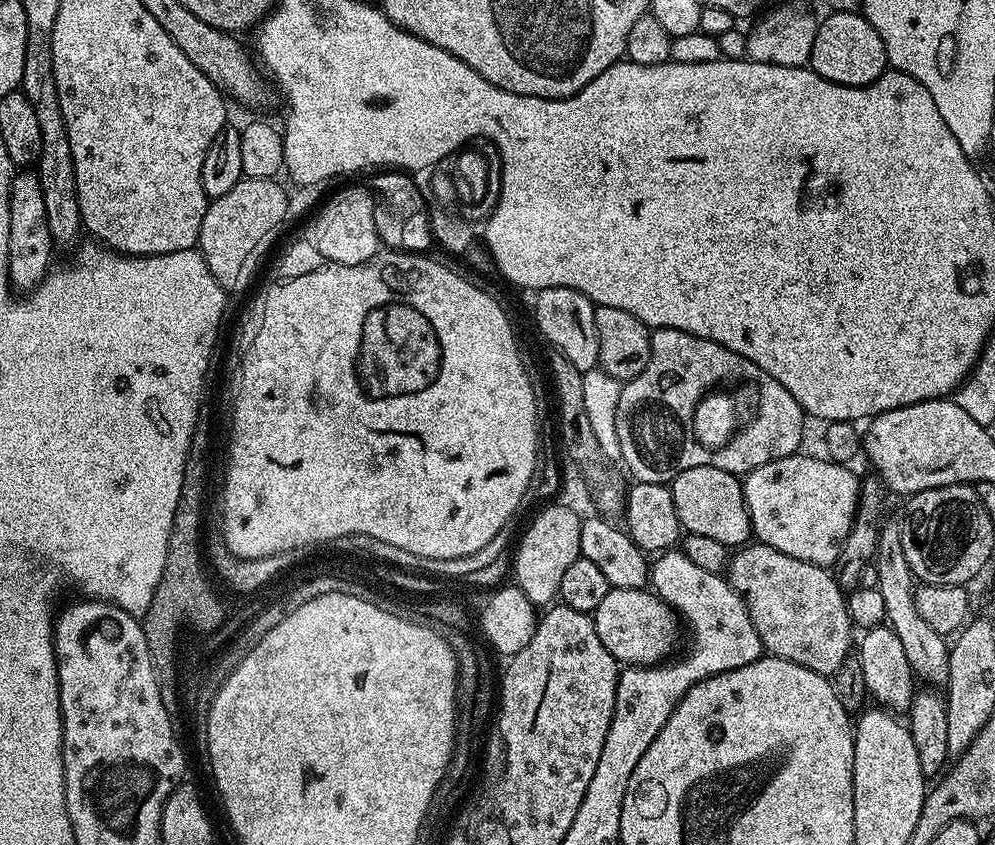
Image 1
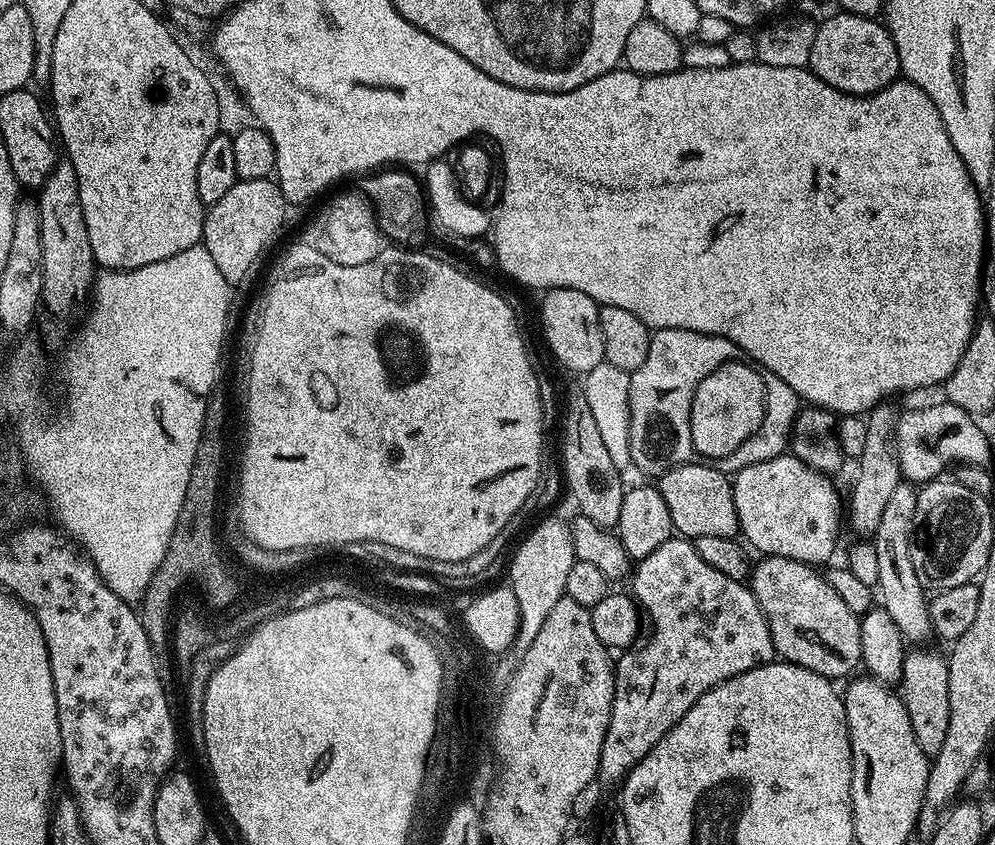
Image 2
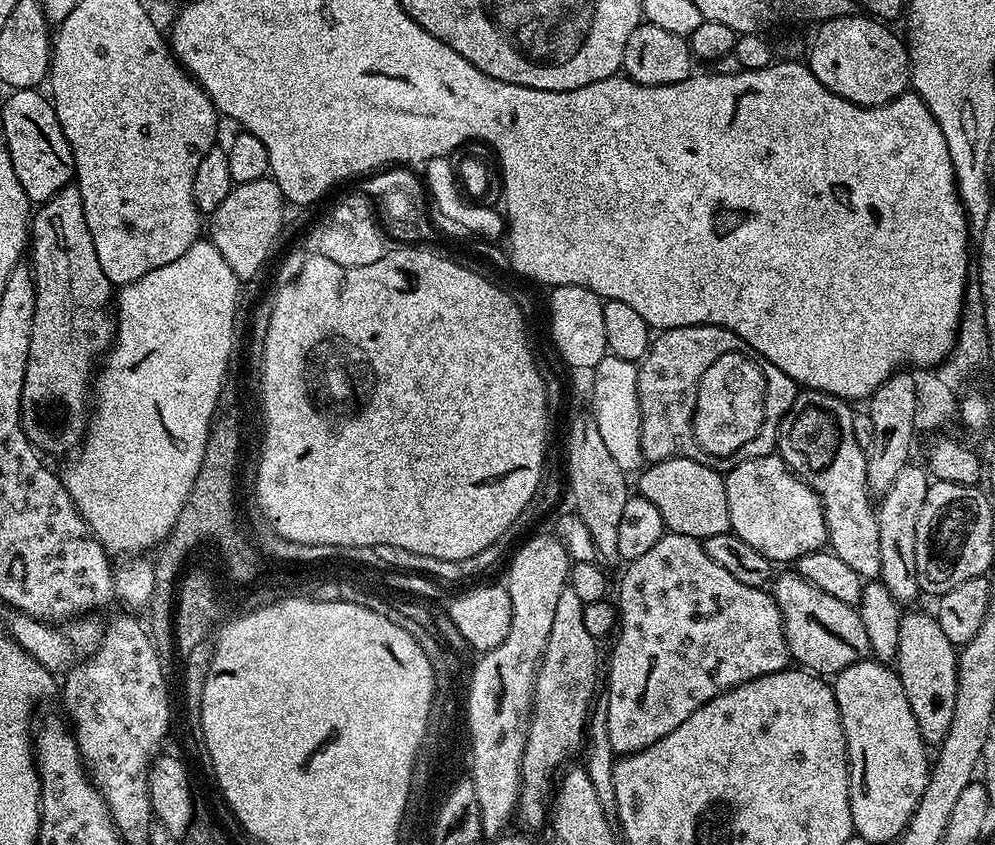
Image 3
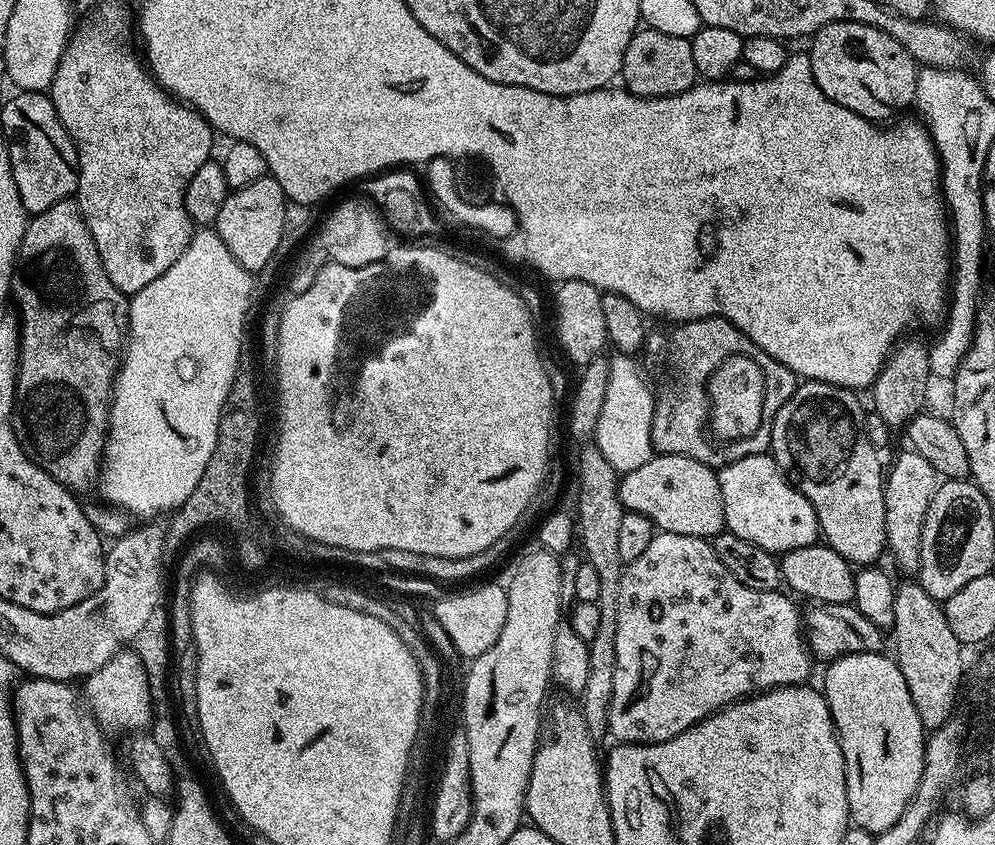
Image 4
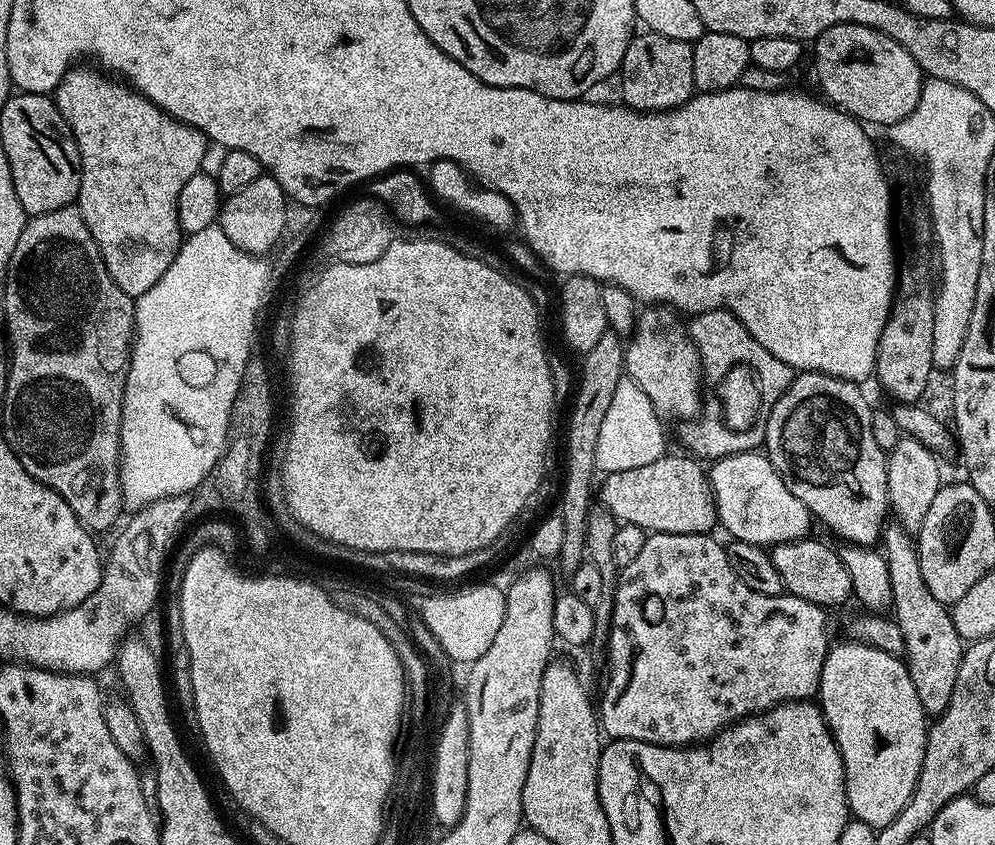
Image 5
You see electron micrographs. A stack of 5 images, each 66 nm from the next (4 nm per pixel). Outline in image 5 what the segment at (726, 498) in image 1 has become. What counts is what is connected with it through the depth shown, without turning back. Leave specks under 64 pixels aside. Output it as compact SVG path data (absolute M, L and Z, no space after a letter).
M665 454L658 458L658 462L650 462L647 466L607 473L604 481L598 484L598 500L604 503L601 504L603 511L615 517L620 524L633 524L649 534L665 532L702 536L711 533L718 521L708 472L699 459L683 455Z

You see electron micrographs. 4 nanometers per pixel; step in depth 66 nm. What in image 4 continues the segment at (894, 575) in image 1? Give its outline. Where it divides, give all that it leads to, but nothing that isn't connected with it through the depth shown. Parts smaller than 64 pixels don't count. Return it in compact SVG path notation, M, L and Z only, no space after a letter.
M905 450L888 468L884 482L884 525L886 526L886 552L912 578L920 571L922 554L922 526L932 495L938 487L938 475L930 462L913 450Z

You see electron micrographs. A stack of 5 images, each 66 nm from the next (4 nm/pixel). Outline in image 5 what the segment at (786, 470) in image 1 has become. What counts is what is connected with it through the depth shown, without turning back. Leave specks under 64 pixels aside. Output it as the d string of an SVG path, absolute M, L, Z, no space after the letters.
M763 451L739 452L715 461L708 472L712 493L716 499L716 518L719 527L729 532L732 540L761 546L803 540L814 517L782 482L778 470Z

